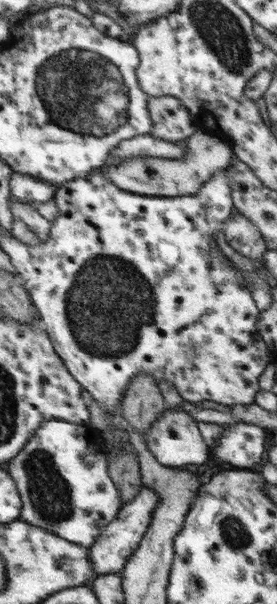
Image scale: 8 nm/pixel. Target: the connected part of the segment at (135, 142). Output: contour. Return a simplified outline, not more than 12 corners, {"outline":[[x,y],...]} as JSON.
{"outline":[[151,134],[125,140],[106,165],[133,155],[182,159],[184,143]]}

